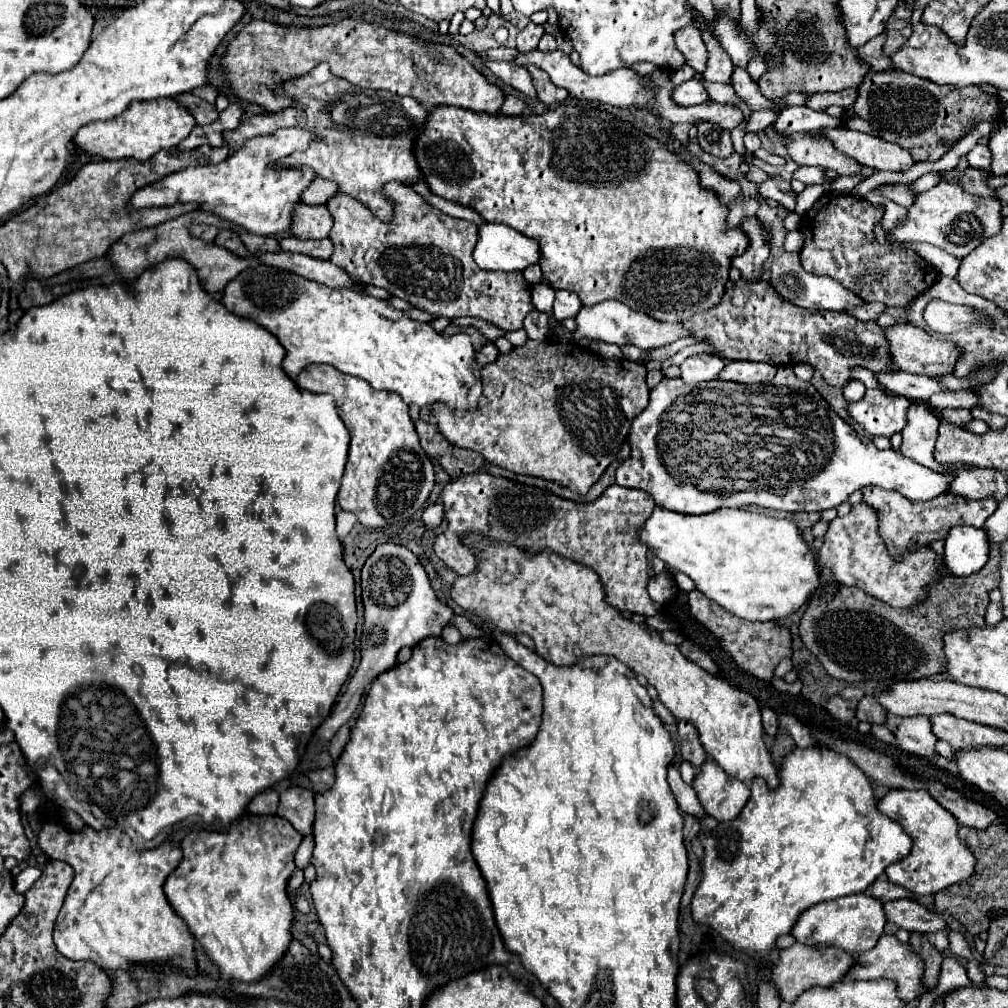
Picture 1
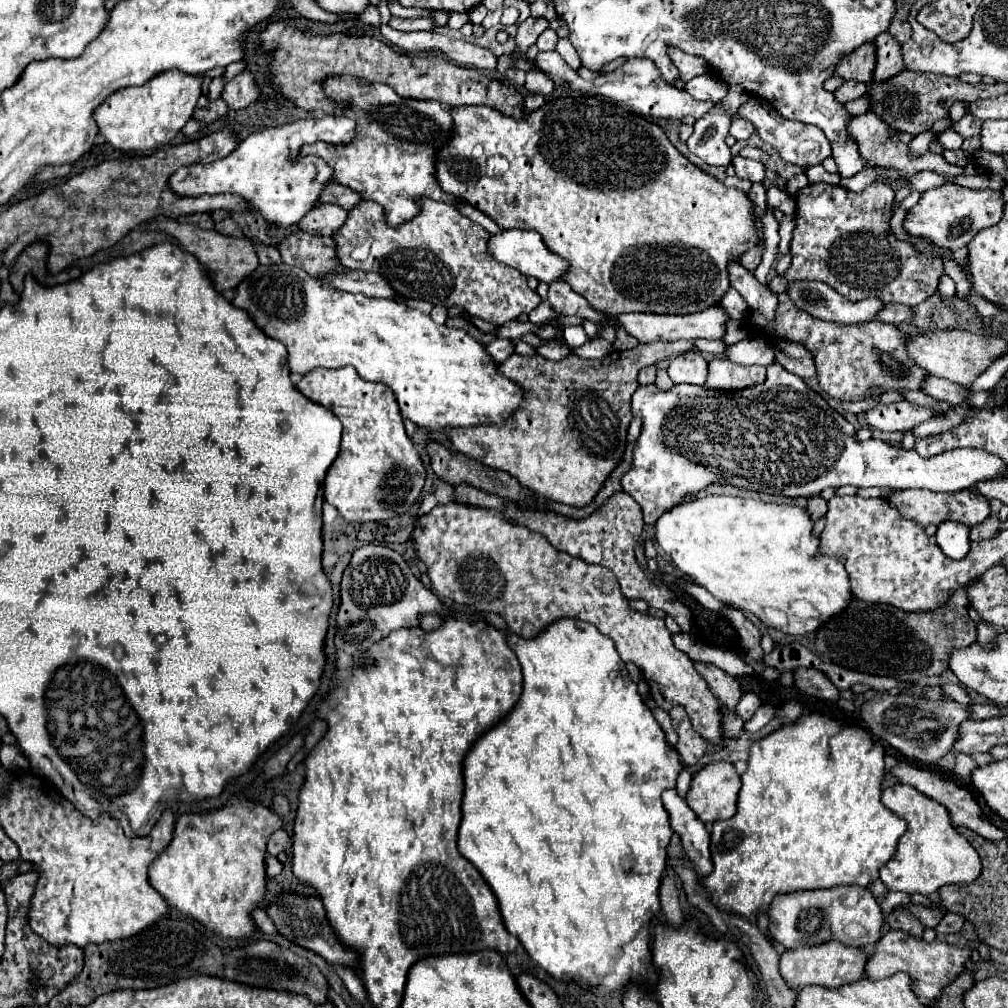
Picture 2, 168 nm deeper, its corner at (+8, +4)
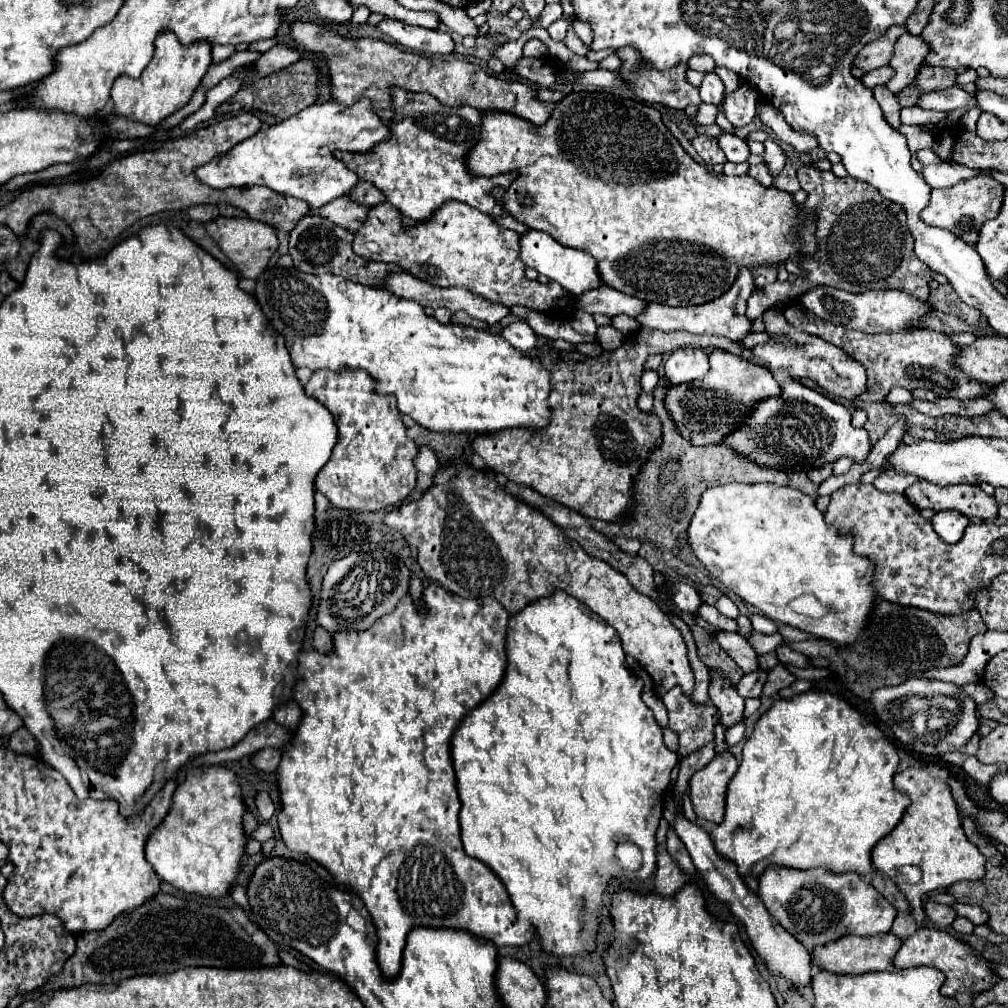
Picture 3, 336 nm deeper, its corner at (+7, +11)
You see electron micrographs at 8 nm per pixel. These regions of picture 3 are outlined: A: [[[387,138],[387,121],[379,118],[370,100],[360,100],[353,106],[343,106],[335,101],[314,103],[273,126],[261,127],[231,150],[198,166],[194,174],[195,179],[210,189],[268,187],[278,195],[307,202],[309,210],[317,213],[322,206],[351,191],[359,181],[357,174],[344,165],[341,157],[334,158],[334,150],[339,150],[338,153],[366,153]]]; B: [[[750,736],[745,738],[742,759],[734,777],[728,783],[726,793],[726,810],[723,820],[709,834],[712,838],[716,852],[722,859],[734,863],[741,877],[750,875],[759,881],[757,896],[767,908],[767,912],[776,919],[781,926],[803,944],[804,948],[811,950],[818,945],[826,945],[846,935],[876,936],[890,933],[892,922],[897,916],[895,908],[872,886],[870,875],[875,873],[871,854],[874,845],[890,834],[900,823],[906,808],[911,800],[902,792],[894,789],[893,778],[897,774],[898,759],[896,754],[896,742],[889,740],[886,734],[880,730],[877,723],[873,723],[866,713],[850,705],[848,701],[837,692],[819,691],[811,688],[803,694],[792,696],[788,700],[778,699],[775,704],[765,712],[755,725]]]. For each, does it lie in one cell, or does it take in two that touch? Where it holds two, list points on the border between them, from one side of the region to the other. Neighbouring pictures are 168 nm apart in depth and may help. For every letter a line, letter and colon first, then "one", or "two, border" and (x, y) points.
A: one
B: two, border (867, 877), (854, 872), (829, 872), (824, 868), (798, 870), (770, 866), (757, 879)

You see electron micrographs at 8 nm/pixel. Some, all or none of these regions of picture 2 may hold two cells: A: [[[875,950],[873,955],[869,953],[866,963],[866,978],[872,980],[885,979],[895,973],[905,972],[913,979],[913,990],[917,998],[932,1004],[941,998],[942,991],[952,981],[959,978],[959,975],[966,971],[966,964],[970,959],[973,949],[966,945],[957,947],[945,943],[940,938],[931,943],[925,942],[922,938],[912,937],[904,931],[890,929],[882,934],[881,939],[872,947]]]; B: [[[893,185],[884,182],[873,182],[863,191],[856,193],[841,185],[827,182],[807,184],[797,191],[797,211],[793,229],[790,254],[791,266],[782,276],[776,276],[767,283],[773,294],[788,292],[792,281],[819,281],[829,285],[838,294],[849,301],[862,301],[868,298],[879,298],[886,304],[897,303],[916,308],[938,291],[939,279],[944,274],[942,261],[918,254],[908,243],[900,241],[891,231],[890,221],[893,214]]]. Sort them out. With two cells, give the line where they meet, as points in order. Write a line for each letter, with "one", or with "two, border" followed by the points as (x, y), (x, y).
A: one
B: one

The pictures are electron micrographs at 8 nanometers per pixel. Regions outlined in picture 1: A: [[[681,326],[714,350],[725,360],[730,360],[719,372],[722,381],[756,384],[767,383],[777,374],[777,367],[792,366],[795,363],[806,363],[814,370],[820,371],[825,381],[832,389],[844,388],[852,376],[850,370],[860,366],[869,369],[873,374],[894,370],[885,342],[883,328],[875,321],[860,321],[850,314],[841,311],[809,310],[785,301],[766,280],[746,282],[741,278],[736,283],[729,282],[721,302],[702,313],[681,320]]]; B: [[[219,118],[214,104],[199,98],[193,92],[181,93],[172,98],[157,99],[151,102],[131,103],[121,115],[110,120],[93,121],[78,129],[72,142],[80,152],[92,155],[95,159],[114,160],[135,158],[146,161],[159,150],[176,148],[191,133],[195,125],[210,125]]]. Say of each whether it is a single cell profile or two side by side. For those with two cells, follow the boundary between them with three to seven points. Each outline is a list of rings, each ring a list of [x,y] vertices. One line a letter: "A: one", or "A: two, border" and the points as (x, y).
A: two, border (730, 360), (757, 360), (770, 362), (776, 367)
B: two, border (171, 98), (180, 103), (196, 123)

